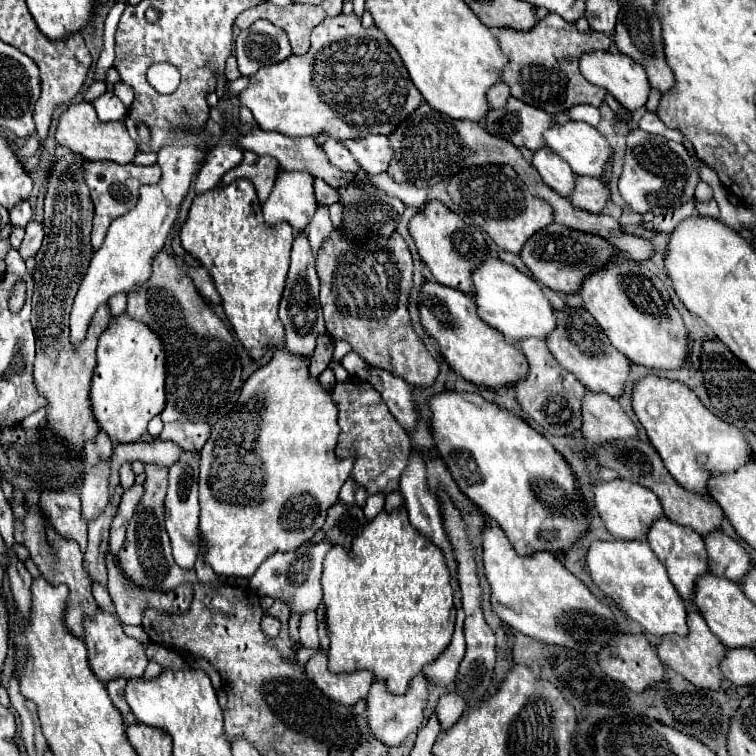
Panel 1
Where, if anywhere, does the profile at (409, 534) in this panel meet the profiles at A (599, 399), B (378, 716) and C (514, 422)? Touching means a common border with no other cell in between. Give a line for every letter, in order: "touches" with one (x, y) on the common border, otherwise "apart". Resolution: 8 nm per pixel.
A: apart
B: touches (397, 694)
C: apart

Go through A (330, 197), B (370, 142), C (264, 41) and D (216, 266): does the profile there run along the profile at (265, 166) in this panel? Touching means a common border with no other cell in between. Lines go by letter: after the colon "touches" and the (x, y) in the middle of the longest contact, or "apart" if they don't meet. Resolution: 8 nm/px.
A: apart
B: apart
C: apart
D: touches (249, 182)

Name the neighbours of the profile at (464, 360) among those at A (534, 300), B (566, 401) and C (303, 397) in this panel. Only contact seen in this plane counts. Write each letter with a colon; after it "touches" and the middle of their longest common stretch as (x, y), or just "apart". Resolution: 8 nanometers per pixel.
A: touches (489, 324)
B: touches (526, 363)
C: apart

